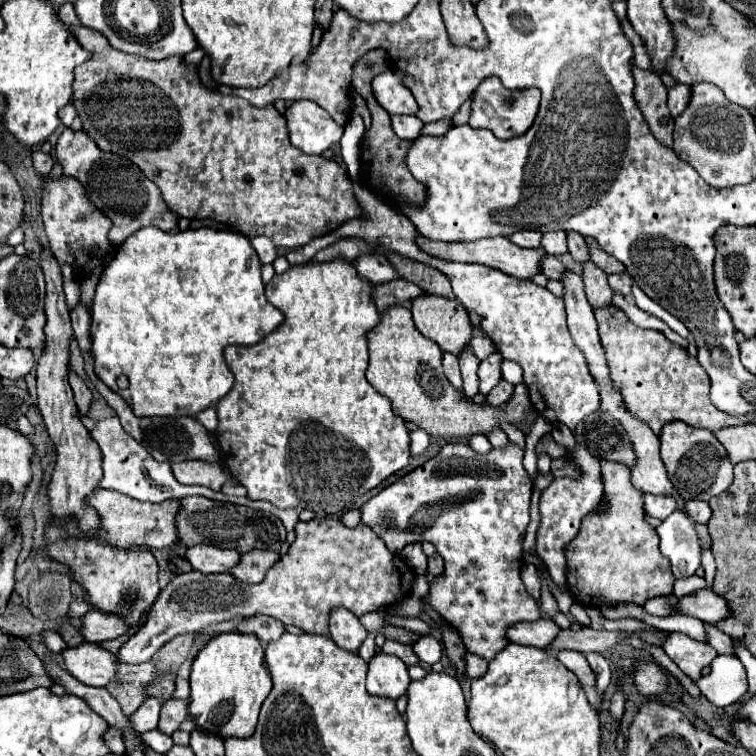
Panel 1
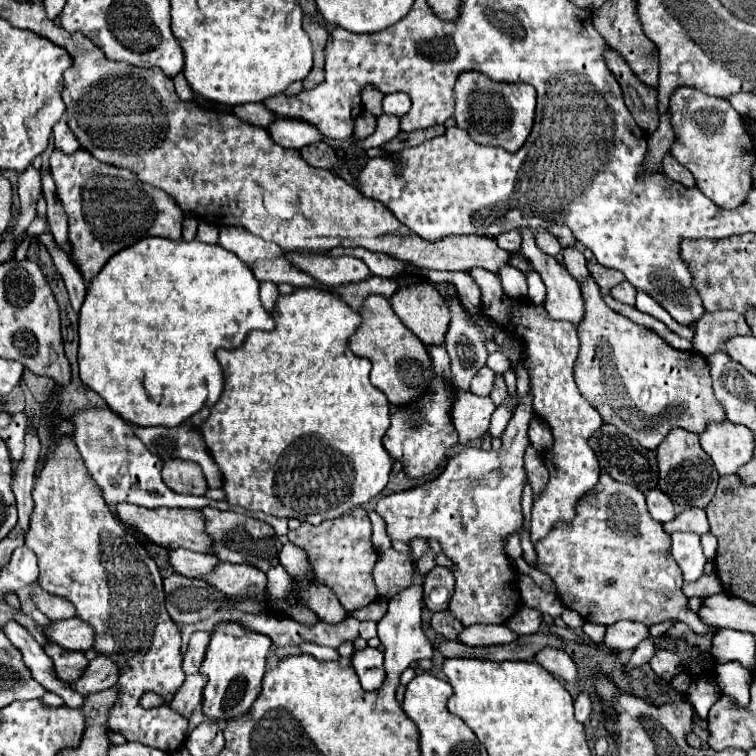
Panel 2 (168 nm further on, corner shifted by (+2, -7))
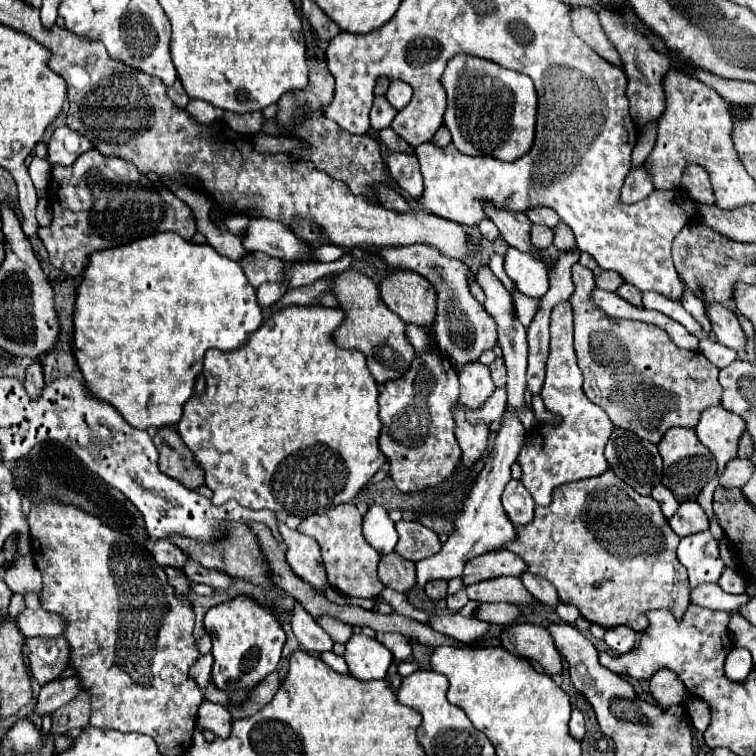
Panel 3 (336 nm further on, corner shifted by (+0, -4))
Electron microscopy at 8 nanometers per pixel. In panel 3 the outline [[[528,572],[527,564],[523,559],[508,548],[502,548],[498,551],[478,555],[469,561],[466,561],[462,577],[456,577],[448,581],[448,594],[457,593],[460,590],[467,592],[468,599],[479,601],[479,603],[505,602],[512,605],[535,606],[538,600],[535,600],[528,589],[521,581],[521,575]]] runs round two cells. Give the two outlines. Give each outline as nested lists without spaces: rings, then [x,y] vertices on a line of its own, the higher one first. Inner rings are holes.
[[[506,547],[466,561],[462,579],[467,586],[501,576],[521,578],[525,572],[528,572],[527,564]]]
[[[501,576],[467,586],[462,577],[448,581],[448,594],[457,593],[460,590],[467,592],[468,599],[479,601],[479,603],[505,602],[515,606],[528,605],[529,607],[538,603],[519,577]]]

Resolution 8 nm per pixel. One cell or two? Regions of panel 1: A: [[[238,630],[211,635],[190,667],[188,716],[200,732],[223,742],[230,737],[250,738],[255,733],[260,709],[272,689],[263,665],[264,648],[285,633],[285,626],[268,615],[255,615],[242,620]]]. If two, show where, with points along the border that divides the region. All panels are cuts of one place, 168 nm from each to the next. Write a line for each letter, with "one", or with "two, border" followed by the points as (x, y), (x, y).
A: two, border (239, 631), (253, 634), (264, 647)

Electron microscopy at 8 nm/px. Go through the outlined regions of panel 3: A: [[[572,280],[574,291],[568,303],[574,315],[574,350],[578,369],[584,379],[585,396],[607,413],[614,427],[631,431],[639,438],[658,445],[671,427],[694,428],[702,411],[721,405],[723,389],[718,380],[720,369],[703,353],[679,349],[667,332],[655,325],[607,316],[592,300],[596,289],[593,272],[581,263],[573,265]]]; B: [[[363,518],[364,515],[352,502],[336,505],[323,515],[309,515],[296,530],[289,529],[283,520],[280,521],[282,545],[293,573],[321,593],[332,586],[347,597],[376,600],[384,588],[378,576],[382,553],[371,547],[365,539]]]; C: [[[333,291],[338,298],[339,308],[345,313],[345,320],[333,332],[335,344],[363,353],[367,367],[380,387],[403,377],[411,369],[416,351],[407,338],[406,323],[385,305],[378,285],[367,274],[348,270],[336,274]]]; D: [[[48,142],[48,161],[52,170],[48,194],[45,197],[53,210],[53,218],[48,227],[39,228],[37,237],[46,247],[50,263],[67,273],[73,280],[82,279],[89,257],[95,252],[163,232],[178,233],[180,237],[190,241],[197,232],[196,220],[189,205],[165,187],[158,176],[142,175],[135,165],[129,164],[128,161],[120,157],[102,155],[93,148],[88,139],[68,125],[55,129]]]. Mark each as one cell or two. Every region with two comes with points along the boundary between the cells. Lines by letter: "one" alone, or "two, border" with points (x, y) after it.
A: one
B: two, border (296, 530), (307, 534), (318, 544), (321, 562), (328, 582), (331, 585)
C: one
D: two, border (92, 148), (87, 149), (69, 165), (56, 164), (52, 166)

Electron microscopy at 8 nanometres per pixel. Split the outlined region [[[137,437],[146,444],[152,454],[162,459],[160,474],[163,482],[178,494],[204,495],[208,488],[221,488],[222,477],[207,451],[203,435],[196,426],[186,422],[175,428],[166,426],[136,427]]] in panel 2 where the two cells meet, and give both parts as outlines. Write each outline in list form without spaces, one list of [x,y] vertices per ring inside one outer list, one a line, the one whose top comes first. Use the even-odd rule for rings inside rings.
[[[186,422],[175,428],[166,426],[136,427],[137,437],[152,454],[162,461],[183,459],[197,462],[203,471],[208,488],[221,488],[222,477],[207,451],[203,435],[196,426]]]
[[[165,459],[160,474],[167,487],[178,494],[201,496],[208,490],[201,466],[192,460]]]

